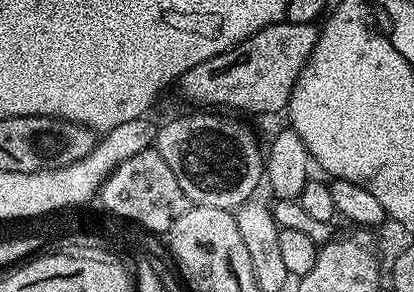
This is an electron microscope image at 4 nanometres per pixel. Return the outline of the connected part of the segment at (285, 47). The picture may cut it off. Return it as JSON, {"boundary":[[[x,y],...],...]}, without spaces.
{"boundary":[[[272,23],[247,37],[247,41],[207,61],[199,61],[195,69],[187,69],[180,77],[179,87],[191,102],[202,103],[205,109],[234,107],[253,115],[284,112],[295,89],[295,81],[299,81],[299,73],[303,73],[315,49],[317,33],[314,24]]]}

